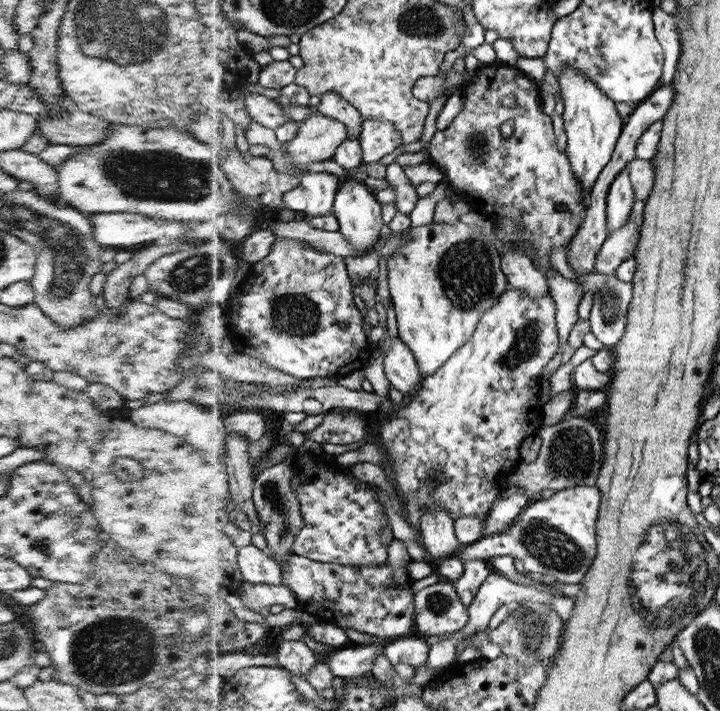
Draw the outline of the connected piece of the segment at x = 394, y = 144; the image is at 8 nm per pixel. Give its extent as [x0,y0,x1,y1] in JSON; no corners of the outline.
[359,119,404,162]

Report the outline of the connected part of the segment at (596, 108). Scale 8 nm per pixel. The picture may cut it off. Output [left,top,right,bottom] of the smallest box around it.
[556,66,625,203]

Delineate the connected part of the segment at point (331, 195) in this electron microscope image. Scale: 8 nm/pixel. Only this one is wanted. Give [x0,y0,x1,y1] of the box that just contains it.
[285,171,343,218]

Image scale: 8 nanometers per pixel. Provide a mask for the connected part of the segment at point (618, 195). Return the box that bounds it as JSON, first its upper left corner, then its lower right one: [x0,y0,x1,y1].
[605,164,635,232]

